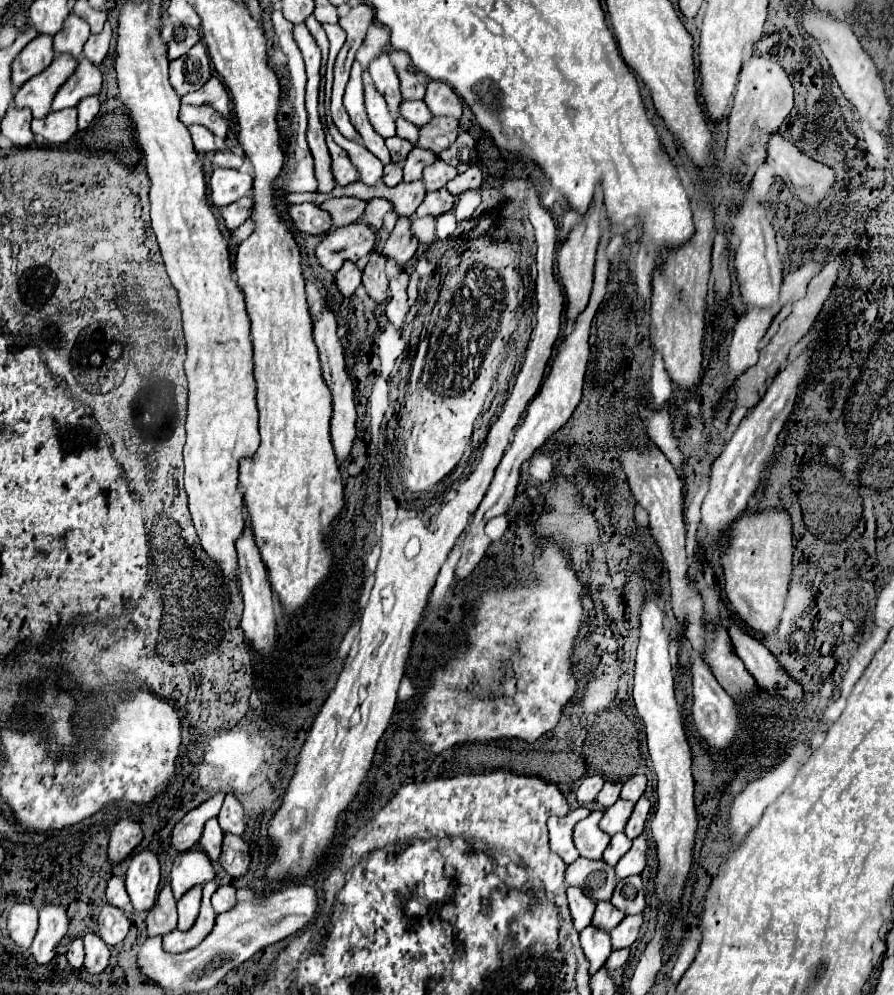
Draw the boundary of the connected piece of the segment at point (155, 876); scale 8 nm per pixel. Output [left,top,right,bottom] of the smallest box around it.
[125,850,159,912]

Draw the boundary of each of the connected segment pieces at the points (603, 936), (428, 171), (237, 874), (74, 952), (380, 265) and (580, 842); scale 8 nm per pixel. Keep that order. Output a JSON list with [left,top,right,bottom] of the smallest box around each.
[[581,924,611,974],[423,158,457,190],[219,834,251,878],[67,938,85,970],[363,252,389,302],[573,810,609,858]]

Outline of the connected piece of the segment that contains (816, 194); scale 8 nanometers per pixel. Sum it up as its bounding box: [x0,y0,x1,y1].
[767,134,835,206]

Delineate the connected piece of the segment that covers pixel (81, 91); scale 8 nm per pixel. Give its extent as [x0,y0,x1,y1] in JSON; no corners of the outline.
[53,58,103,110]

